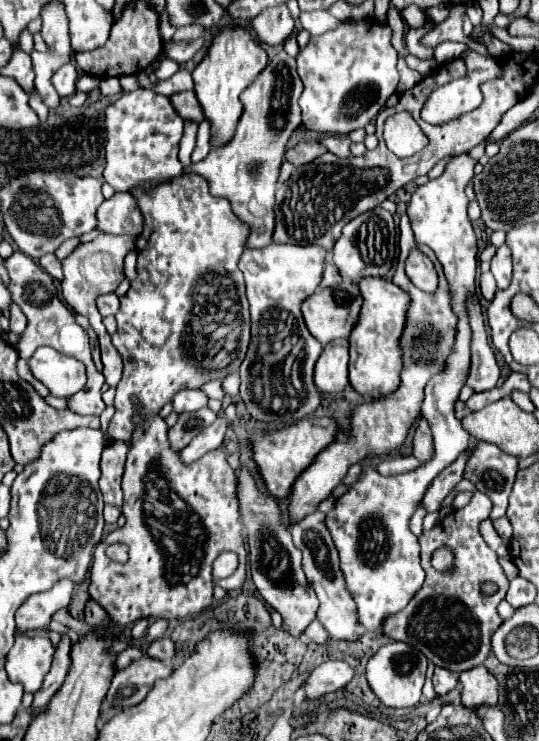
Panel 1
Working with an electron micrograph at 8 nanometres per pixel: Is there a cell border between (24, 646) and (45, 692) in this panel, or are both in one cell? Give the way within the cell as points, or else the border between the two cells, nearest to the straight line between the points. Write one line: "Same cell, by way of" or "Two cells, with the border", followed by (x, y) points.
Two cells, with the border (34, 693), (39, 691), (45, 676), (51, 669), (56, 645)

